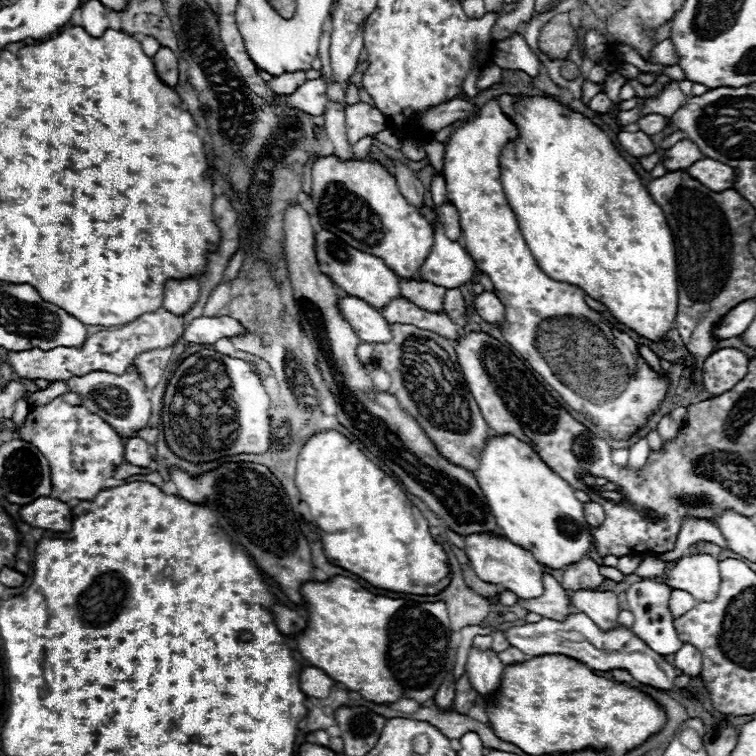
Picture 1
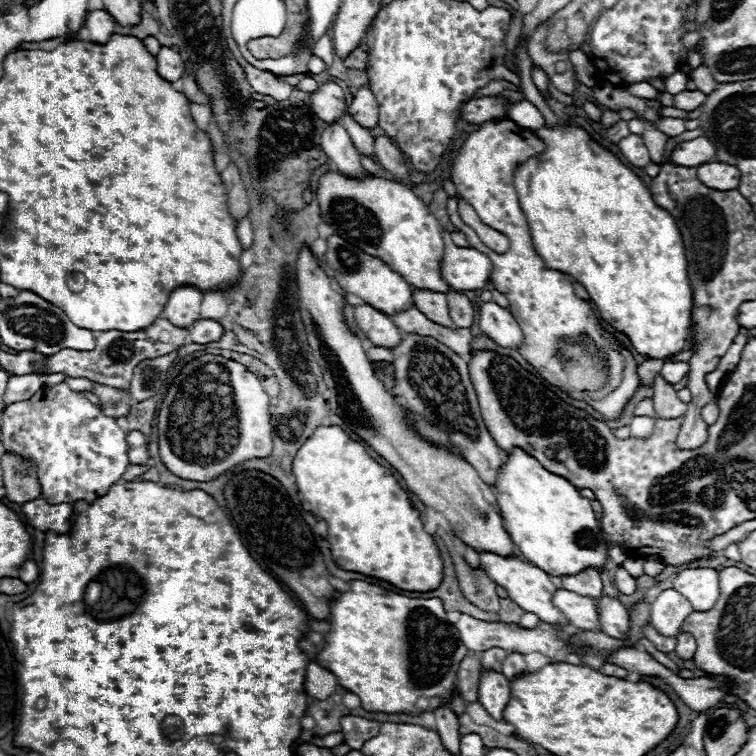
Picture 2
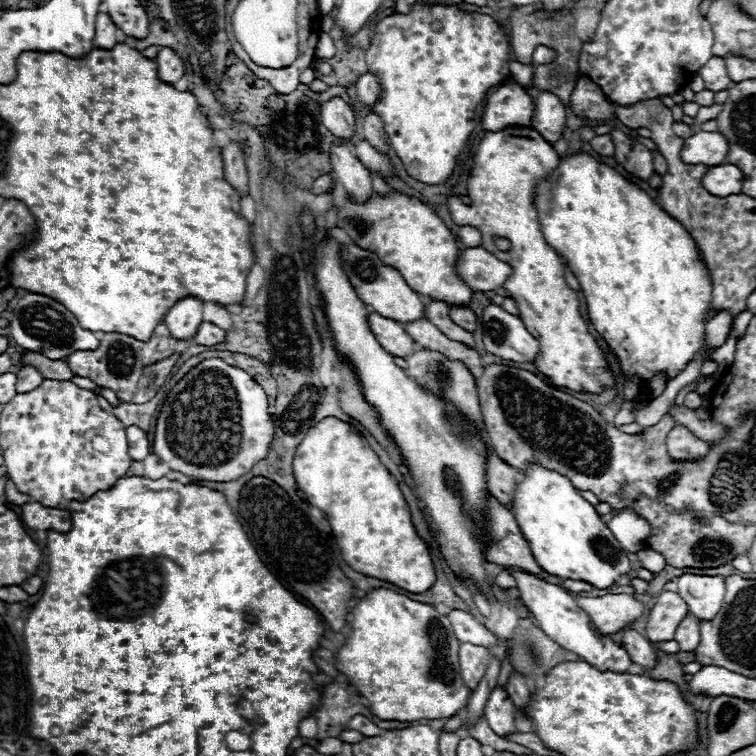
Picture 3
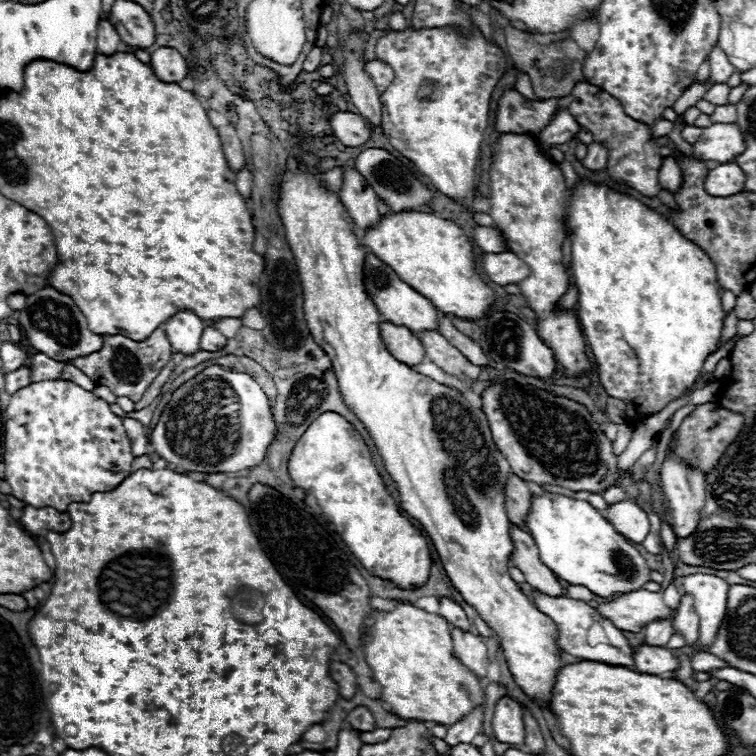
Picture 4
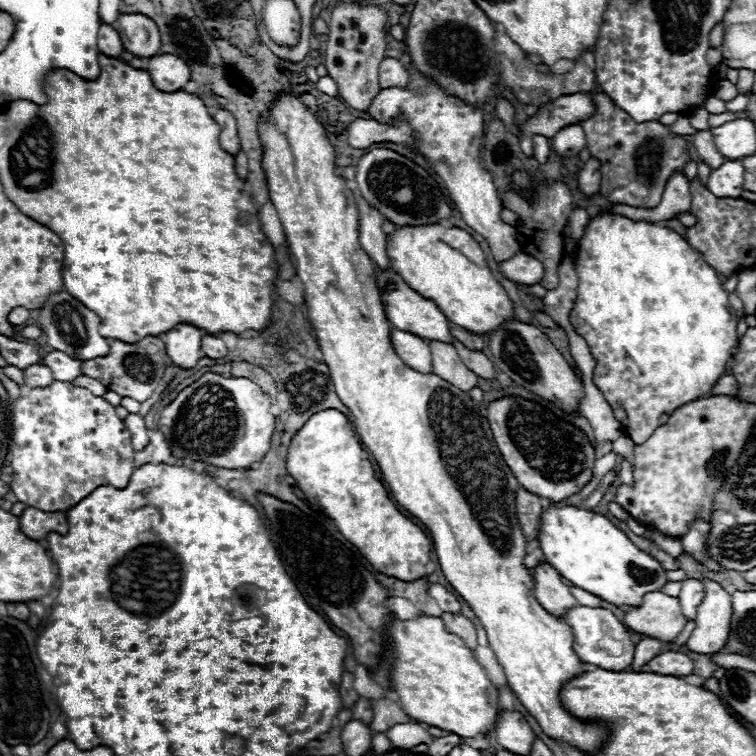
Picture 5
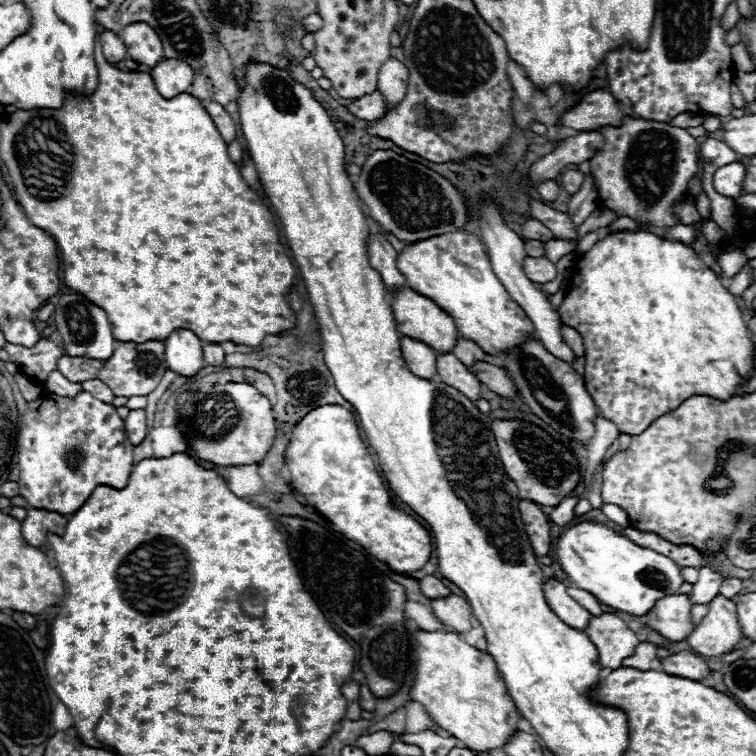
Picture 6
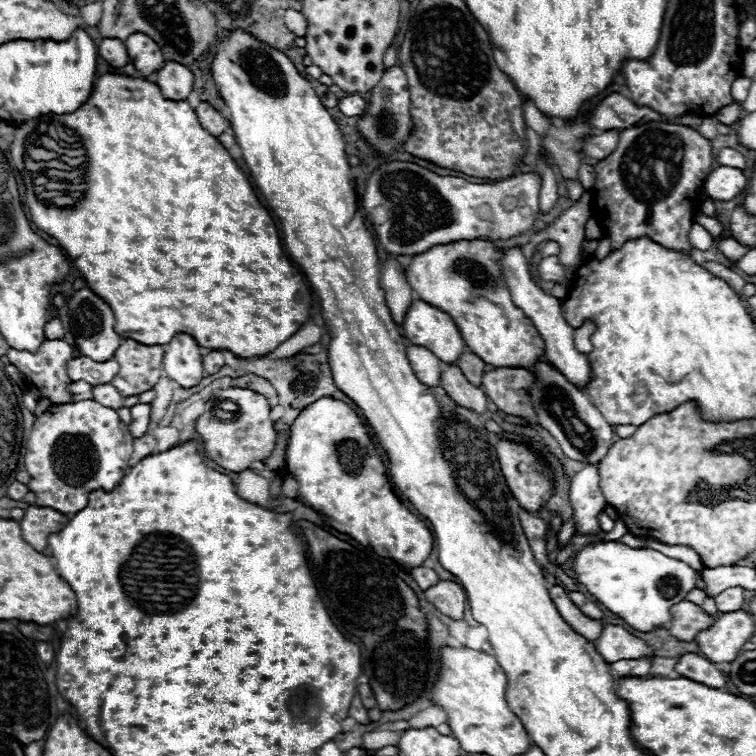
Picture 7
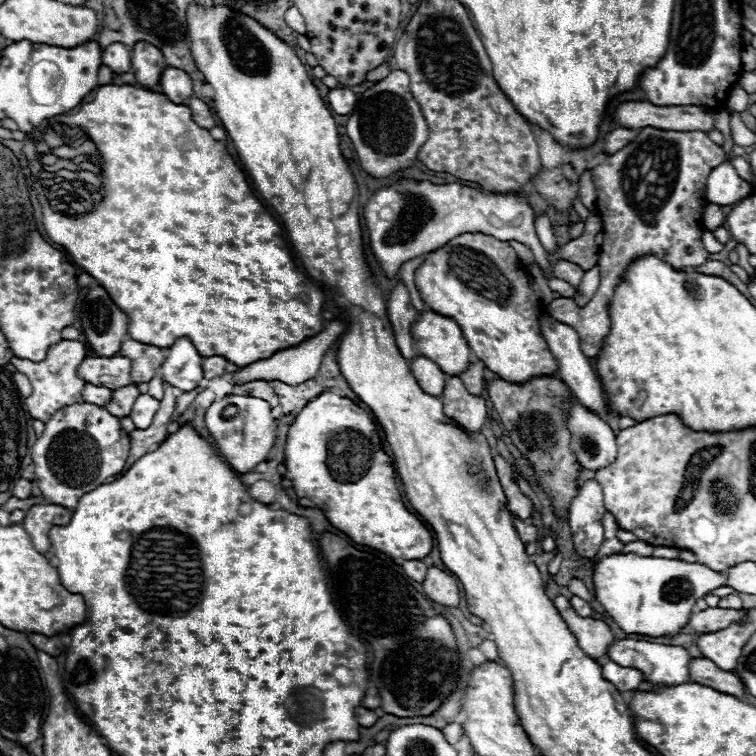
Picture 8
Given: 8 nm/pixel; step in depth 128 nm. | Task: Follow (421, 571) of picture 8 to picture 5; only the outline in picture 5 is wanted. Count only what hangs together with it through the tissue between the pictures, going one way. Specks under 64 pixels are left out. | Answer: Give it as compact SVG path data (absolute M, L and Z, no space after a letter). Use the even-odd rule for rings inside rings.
M430 582L428 584L428 594L436 600L436 604L444 610L444 612L458 612L460 610L460 602L456 600L454 594L450 594L444 586Z

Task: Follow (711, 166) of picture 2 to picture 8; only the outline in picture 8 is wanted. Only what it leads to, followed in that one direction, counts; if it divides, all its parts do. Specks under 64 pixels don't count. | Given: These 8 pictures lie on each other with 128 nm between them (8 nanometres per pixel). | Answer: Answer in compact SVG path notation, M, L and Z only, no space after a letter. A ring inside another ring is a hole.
M726 158L720 166L716 166L706 180L706 198L712 204L728 206L742 198L746 198L752 192L752 186L742 180L734 166L730 164L730 158Z

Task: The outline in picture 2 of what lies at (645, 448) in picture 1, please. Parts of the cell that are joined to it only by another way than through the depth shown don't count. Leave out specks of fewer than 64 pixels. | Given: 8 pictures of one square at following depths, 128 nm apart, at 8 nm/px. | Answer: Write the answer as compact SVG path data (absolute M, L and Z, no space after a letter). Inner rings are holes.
M636 416L636 418L632 418L632 422L630 422L632 436L640 436L640 438L650 436L654 424L656 424L656 418L650 418L650 416Z

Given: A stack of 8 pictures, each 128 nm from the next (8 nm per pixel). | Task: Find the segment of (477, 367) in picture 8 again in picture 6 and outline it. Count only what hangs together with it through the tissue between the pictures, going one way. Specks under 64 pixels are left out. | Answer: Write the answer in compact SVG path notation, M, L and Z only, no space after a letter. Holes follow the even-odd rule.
M460 338L460 340L458 340L458 344L454 346L452 354L454 354L466 368L470 368L474 362L482 362L482 360L486 358L486 354L484 354L474 342L470 342L470 340L466 340L466 338Z

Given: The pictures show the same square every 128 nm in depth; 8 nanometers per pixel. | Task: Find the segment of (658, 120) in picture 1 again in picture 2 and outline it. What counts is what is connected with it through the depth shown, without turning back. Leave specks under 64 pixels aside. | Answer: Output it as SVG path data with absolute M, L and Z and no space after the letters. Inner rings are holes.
M664 118L664 120L658 124L658 128L660 128L664 134L668 134L668 136L678 136L678 134L686 132L686 122L680 120L680 118Z

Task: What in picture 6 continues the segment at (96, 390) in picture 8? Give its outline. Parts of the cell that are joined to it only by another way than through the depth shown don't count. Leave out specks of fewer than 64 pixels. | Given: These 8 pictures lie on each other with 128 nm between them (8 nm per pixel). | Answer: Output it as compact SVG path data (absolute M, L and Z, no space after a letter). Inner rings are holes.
M52 372L52 376L48 376L48 380L44 382L44 388L48 392L54 392L54 394L66 396L66 398L74 398L82 392L82 386L78 382L70 382L60 372Z

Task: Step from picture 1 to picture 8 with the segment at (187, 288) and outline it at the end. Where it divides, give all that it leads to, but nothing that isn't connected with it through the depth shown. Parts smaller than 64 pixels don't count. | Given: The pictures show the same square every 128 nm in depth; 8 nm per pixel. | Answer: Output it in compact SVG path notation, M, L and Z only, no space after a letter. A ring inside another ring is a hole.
M188 338L176 340L168 348L168 356L160 368L160 376L164 382L190 392L202 380L202 356L196 352Z

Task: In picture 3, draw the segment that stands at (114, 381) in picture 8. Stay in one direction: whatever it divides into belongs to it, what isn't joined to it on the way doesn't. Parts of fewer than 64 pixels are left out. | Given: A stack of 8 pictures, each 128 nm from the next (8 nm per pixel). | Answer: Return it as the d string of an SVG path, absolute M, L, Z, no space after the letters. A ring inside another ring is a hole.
M24 366L24 368L20 368L20 372L18 372L16 392L30 392L30 390L34 390L42 380L44 380L44 376L38 372L38 368L34 368L34 366Z

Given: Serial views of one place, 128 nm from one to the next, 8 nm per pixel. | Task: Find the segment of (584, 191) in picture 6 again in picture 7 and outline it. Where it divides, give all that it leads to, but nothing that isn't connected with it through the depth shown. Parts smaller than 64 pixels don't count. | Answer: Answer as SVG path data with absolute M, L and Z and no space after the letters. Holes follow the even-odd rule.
M584 192L584 196L578 202L574 202L572 208L568 208L552 226L548 226L538 234L532 234L529 243L521 246L527 262L530 262L536 246L542 240L554 240L562 248L562 254L560 254L562 264L568 270L572 270L568 274L574 274L580 268L580 246L584 240L586 220L590 218L590 206L592 206L592 194Z

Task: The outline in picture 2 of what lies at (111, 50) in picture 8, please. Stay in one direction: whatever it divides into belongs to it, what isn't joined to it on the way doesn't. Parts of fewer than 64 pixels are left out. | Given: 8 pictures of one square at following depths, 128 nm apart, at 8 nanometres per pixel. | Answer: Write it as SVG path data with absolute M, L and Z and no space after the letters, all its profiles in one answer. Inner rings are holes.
M92 10L92 12L88 14L86 28L88 28L88 32L90 32L92 42L96 42L96 44L106 44L106 42L110 40L110 36L114 34L116 20L112 20L112 16L108 16L106 10Z

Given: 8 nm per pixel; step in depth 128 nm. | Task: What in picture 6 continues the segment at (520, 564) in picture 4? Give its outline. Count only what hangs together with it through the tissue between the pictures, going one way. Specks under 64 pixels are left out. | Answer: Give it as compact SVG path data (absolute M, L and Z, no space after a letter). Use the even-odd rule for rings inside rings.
M546 580L544 582L544 596L548 606L556 612L556 616L566 622L570 628L576 630L586 630L588 622L590 622L590 612L584 610L576 600L572 600L566 594L566 586L558 580Z

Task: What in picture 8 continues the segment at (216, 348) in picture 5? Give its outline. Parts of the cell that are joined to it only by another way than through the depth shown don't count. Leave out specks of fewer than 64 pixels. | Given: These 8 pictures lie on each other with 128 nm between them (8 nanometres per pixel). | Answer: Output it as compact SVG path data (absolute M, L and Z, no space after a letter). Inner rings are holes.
M210 356L210 358L202 360L202 370L204 370L206 380L222 376L224 368L226 368L226 358L222 358L222 356Z

